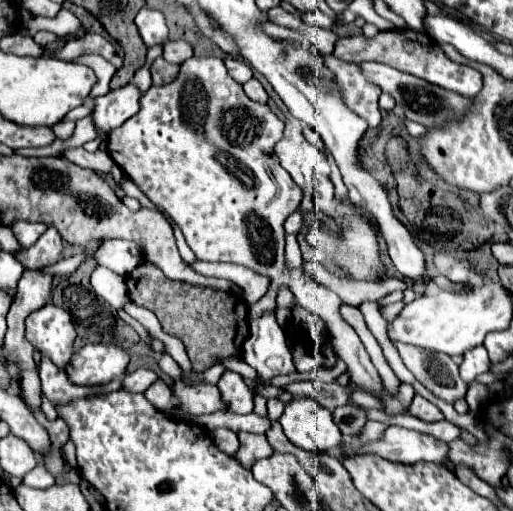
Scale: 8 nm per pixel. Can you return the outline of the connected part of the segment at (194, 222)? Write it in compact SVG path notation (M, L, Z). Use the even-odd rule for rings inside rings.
M189 58L187 62L181 64L181 72L171 84L151 86L143 96L141 110L135 116L131 116L131 120L111 130L111 136L107 136L107 150L113 162L131 178L131 182L137 184L139 190L151 202L155 202L175 220L189 248L195 252L199 260L243 264L271 280L271 290L263 296L263 304L249 306L249 320L255 320L271 312L279 288L287 284L287 290L293 292L297 304L323 318L331 346L339 356L339 360L343 360L347 366L349 384L381 400L385 406L383 412L387 416L403 414L403 408L409 408L415 396L413 386L403 382L399 384L399 392L391 396L391 392L383 388L377 368L371 364L371 358L367 356L359 336L355 336L355 330L339 316L339 308L343 304L341 298L333 290L313 280L303 266L289 268L285 262L283 222L289 214L293 214L301 206L303 192L291 180L291 176L279 166L279 160L273 152L273 146L281 140L281 136L283 136L283 122L269 110L267 104L251 102L245 96L241 84L237 84L227 74L221 58Z

